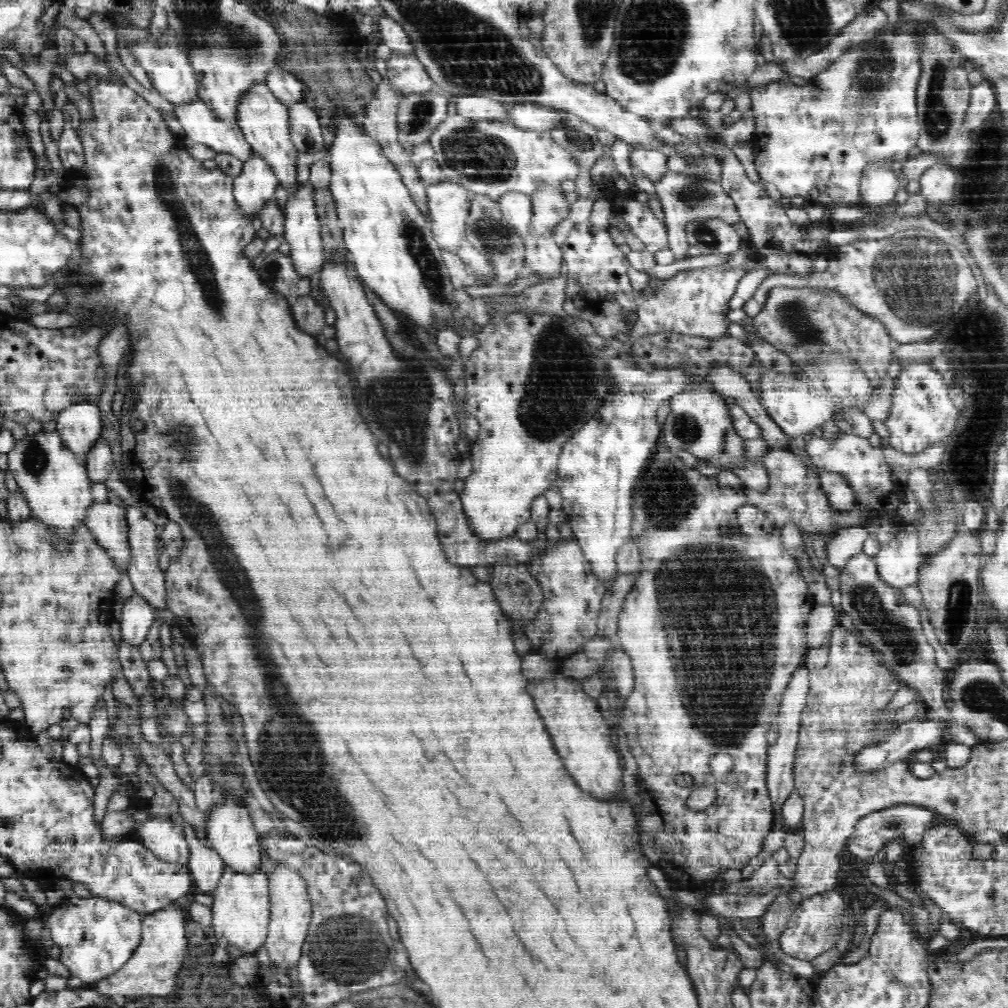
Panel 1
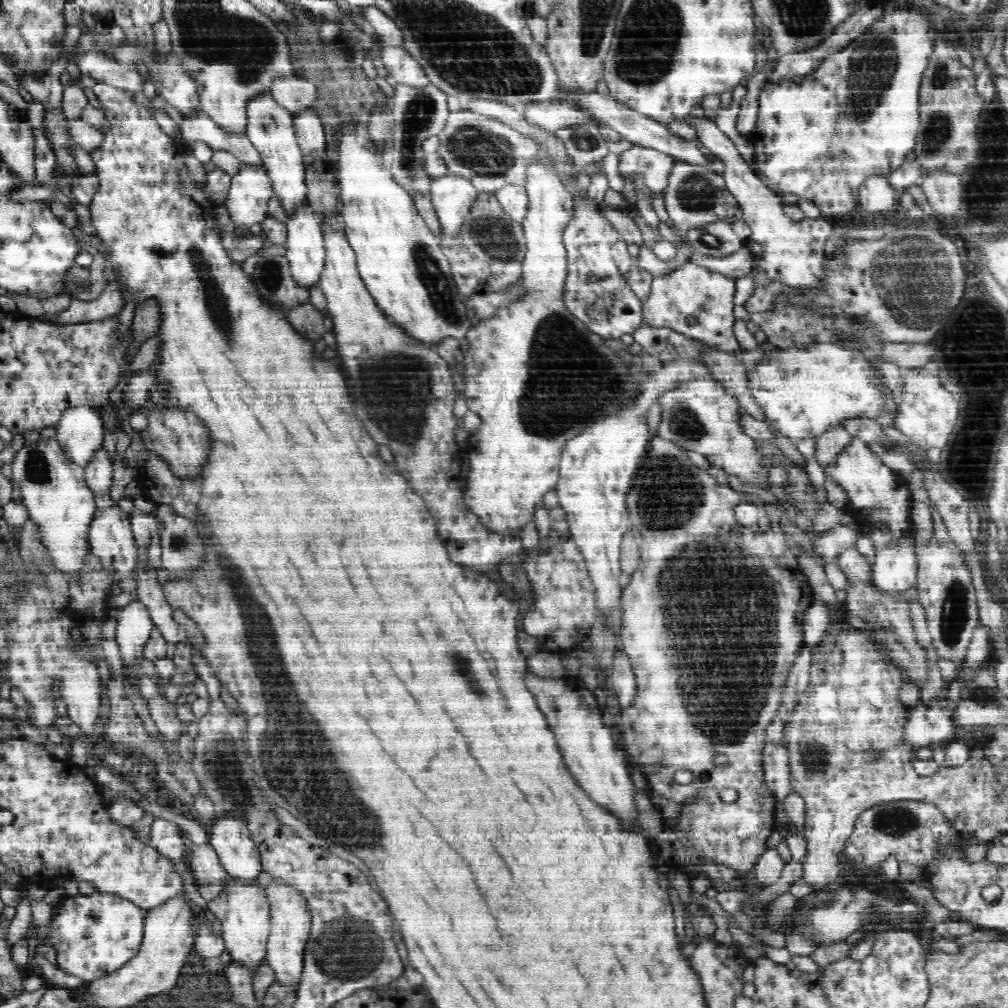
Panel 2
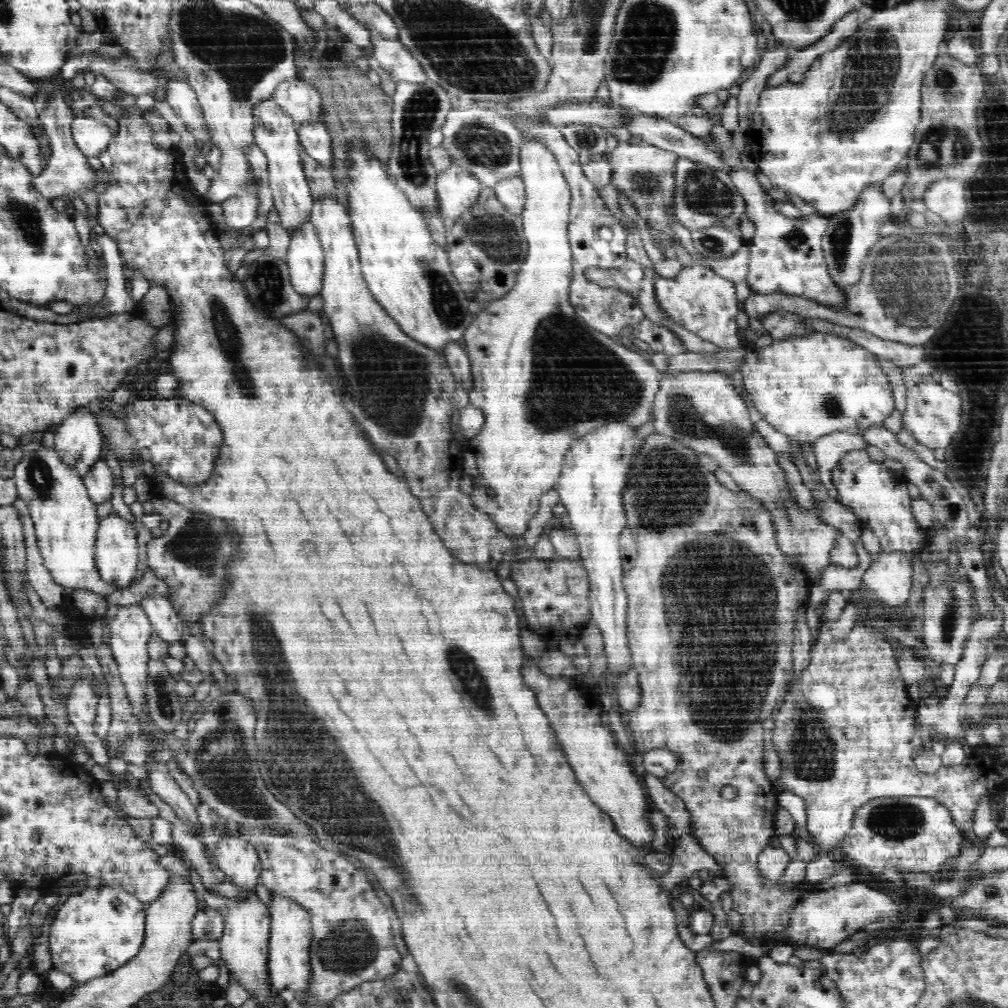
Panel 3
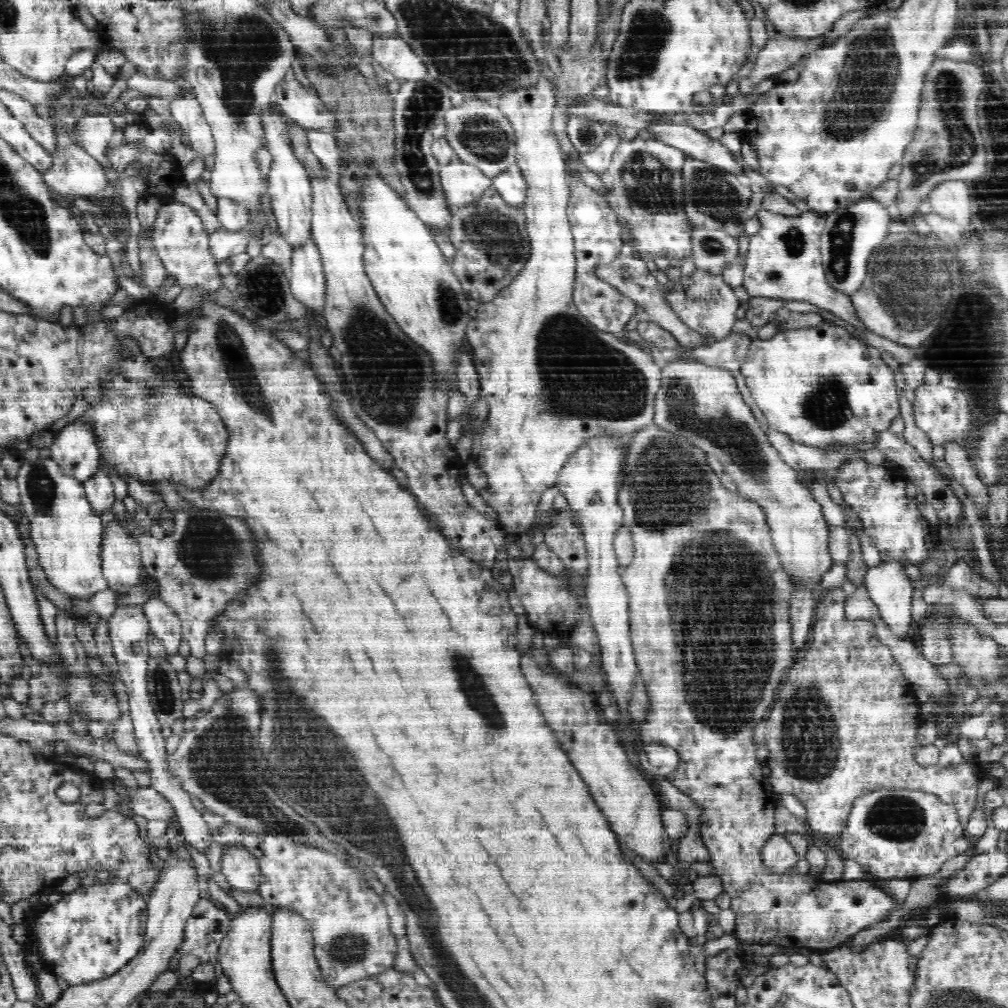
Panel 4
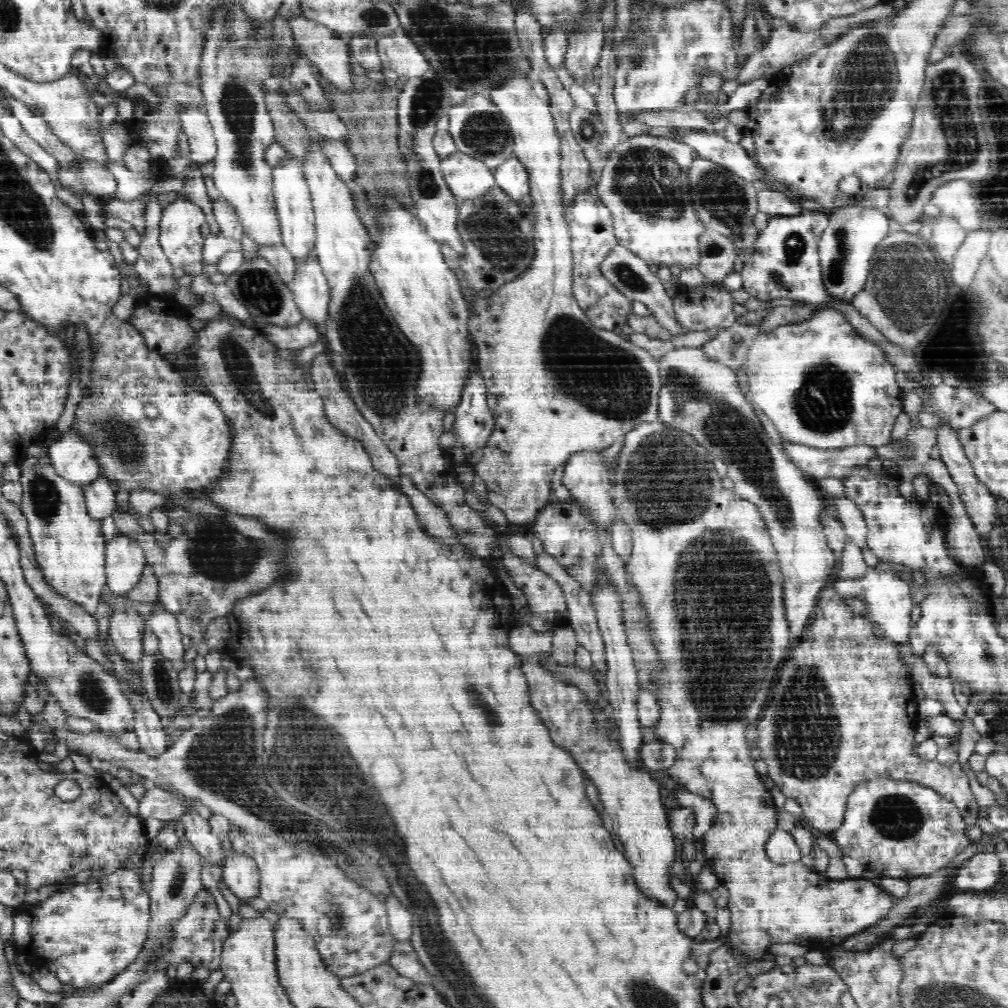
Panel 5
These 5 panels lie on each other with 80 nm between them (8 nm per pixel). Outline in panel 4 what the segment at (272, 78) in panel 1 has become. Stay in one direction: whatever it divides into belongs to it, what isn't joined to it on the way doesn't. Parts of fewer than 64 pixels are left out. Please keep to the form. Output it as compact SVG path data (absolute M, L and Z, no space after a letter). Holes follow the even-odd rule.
M296 79L290 81L282 81L276 88L274 93L274 104L278 109L291 118L296 124L306 127L310 130L332 133L337 125L335 114L328 110L324 103L321 102L315 90L304 87Z

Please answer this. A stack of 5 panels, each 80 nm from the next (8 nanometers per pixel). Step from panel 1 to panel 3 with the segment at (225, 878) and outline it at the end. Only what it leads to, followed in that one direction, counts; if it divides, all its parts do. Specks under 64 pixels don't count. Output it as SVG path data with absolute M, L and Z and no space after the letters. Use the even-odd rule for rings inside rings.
M202 890L206 906L222 915L224 930L220 939L221 962L238 978L238 982L252 994L252 998L264 1002L270 996L268 982L268 938L270 938L271 919L269 906L258 895L248 895L243 899L232 899L206 893Z

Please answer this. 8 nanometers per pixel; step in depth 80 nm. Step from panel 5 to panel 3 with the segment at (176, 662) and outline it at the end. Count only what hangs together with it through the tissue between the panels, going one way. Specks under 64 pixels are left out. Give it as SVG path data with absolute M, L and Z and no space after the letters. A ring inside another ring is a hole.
M152 593L137 600L148 615L153 631L167 644L182 643L184 621L178 616L172 601L160 594Z

